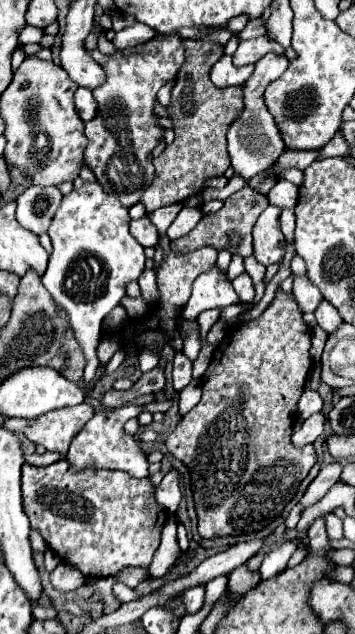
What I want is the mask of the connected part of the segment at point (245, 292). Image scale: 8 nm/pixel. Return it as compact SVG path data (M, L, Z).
M246 272L240 274L240 276L232 282L232 286L234 286L234 290L236 290L236 294L240 296L242 302L252 302L252 300L254 300L254 284L252 284L252 278L250 278Z

